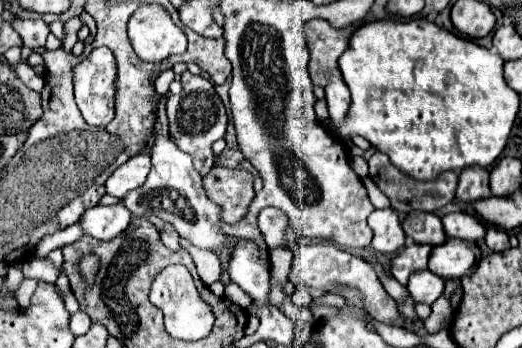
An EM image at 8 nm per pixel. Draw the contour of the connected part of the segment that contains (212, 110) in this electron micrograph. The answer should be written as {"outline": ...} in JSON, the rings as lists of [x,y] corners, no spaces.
{"outline":[[[191,72],[181,74],[183,90],[177,96],[167,98],[167,118],[169,118],[169,132],[173,136],[173,142],[193,158],[193,166],[201,176],[207,176],[209,170],[215,164],[215,154],[211,150],[213,142],[225,136],[227,128],[227,114],[221,98],[217,96],[213,84],[203,76],[193,76]]]}

